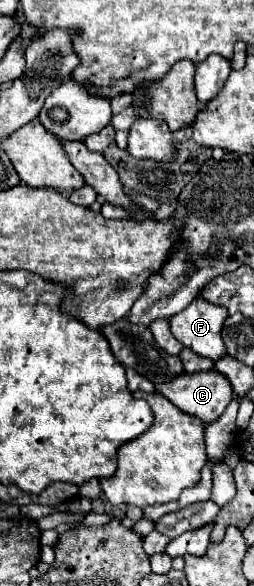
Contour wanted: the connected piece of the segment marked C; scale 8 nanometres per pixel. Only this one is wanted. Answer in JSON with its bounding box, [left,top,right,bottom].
[155,370,233,424]

